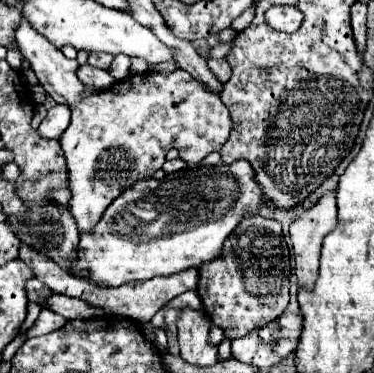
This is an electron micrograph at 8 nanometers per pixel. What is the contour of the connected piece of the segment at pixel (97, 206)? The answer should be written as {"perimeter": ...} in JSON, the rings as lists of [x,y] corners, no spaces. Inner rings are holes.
{"perimeter":[[[22,17],[16,29],[16,43],[32,65],[40,85],[56,103],[64,103],[72,111],[72,121],[62,133],[60,143],[70,175],[72,199],[68,211],[76,219],[80,233],[92,233],[106,207],[136,179],[154,175],[164,165],[164,155],[175,148],[186,163],[200,163],[212,151],[220,151],[232,131],[232,117],[220,97],[210,97],[190,73],[176,69],[174,73],[132,75],[110,89],[84,97],[84,85],[76,77],[78,63],[70,61],[46,37],[42,37]]]}

